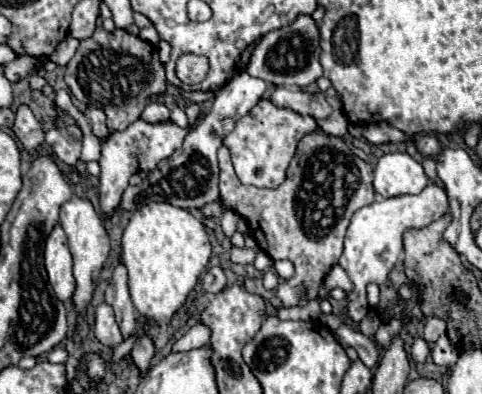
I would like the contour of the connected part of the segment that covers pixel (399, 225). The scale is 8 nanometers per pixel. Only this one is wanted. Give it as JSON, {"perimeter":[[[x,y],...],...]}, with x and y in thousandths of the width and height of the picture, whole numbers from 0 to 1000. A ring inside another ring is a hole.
{"perimeter":[[[888,462],[888,472],[871,492],[842,492],[842,497],[813,497],[780,508],[755,528],[747,528],[722,574],[718,609],[714,609],[714,640],[705,650],[705,675],[718,685],[722,706],[730,711],[730,736],[718,741],[718,797],[726,812],[747,817],[763,797],[763,761],[759,761],[759,721],[780,716],[797,721],[805,711],[809,685],[826,665],[826,650],[834,640],[834,594],[846,579],[880,579],[892,563],[909,558],[929,538],[929,497],[925,482],[900,462]]]}

